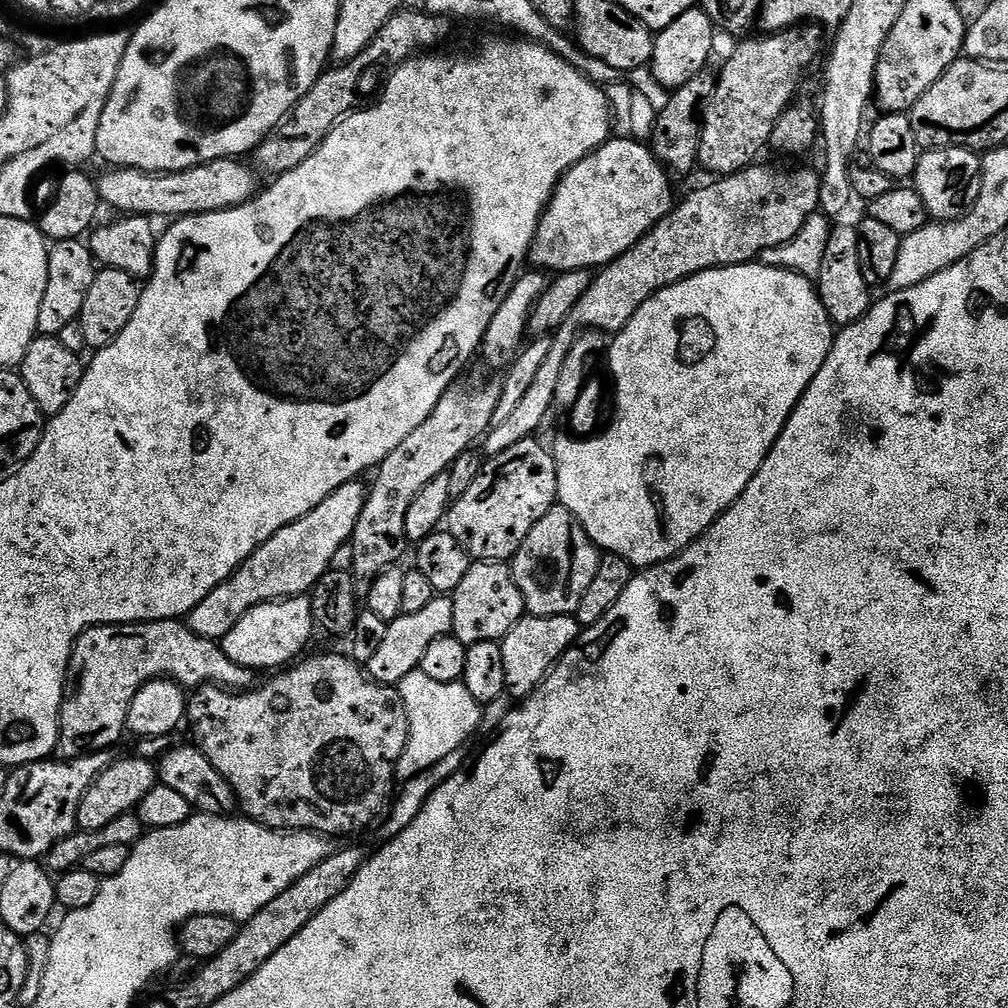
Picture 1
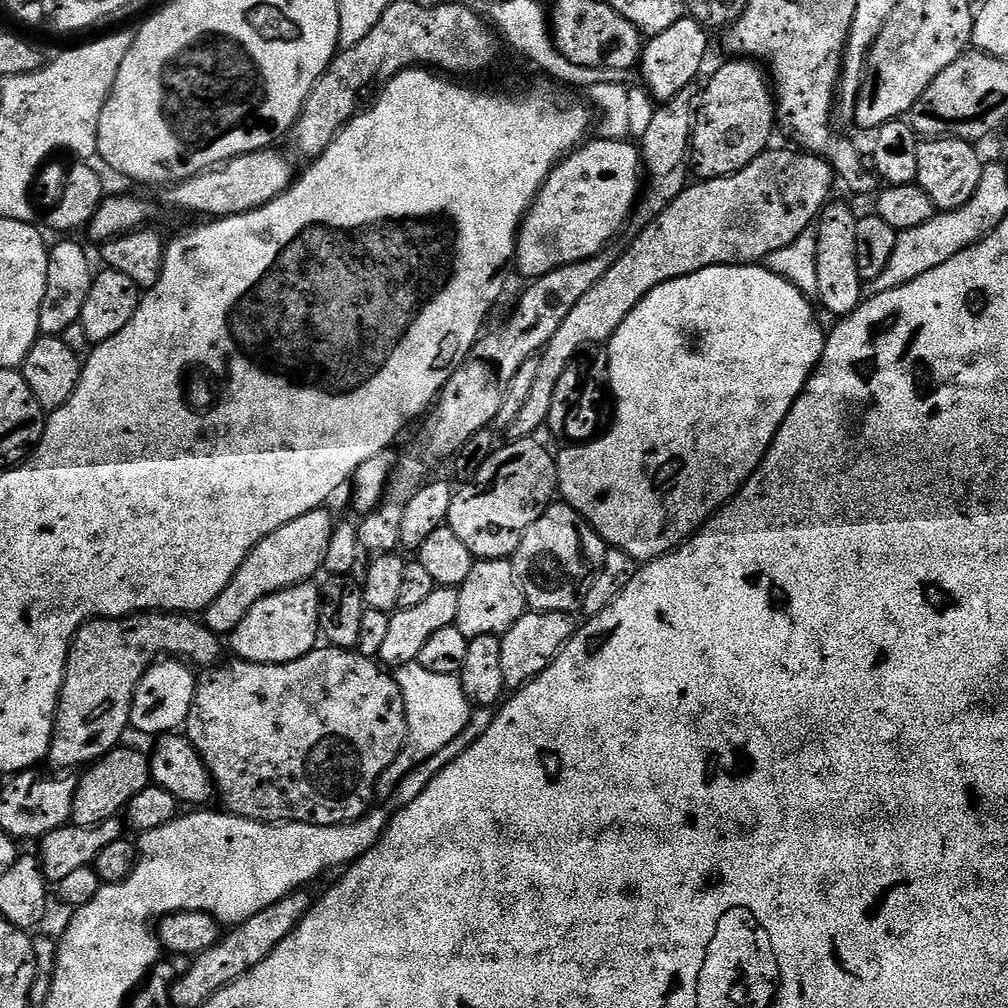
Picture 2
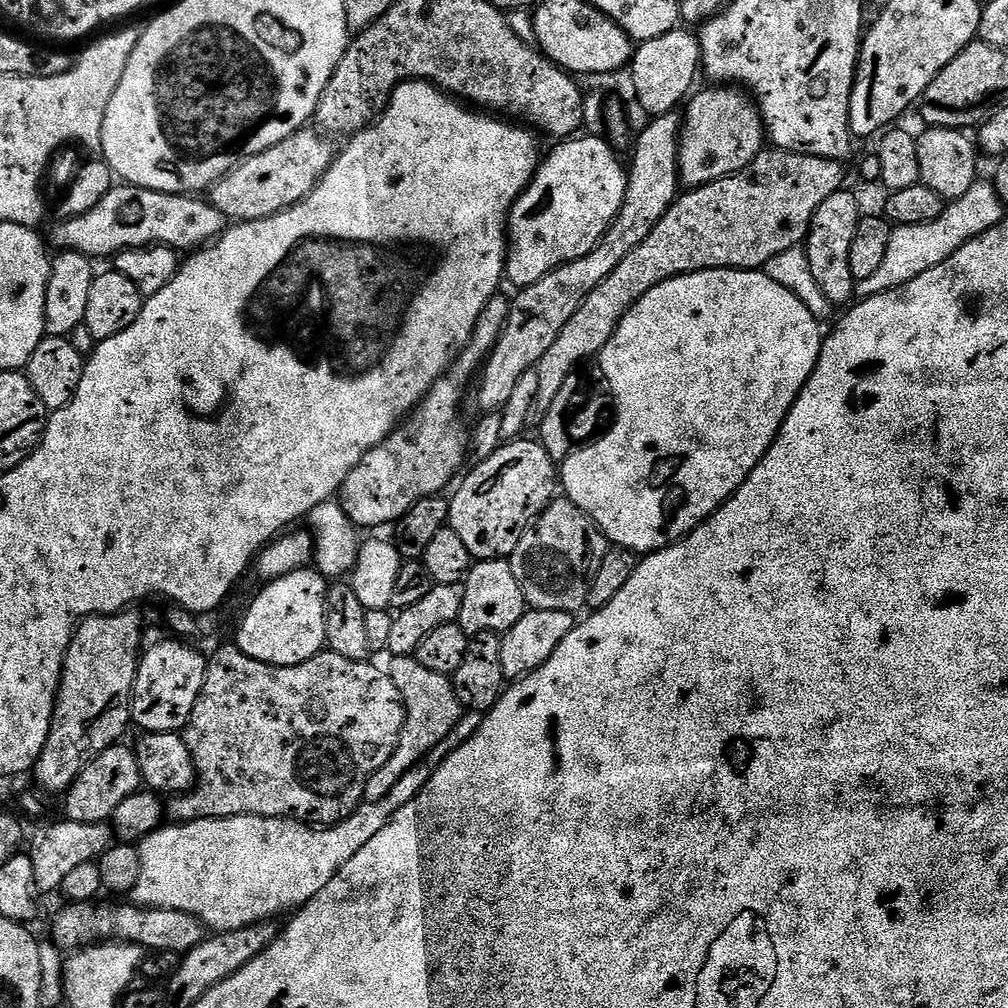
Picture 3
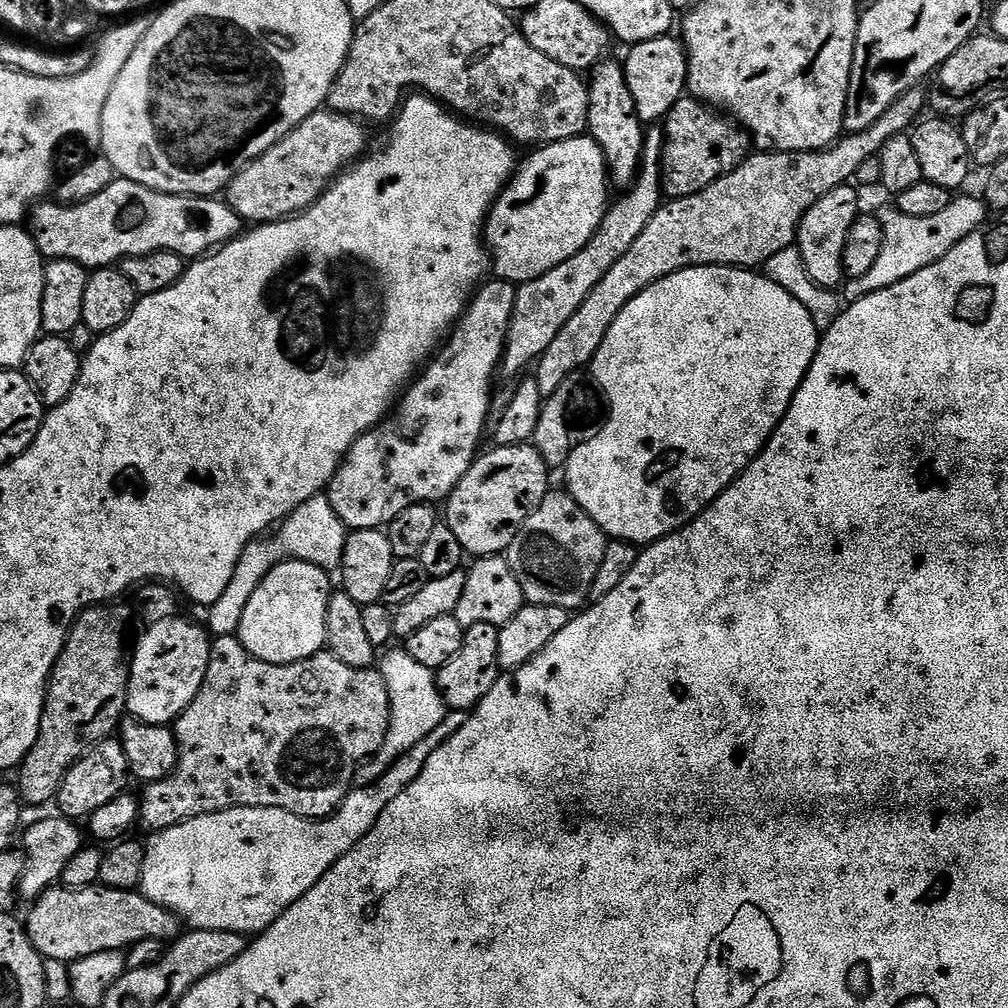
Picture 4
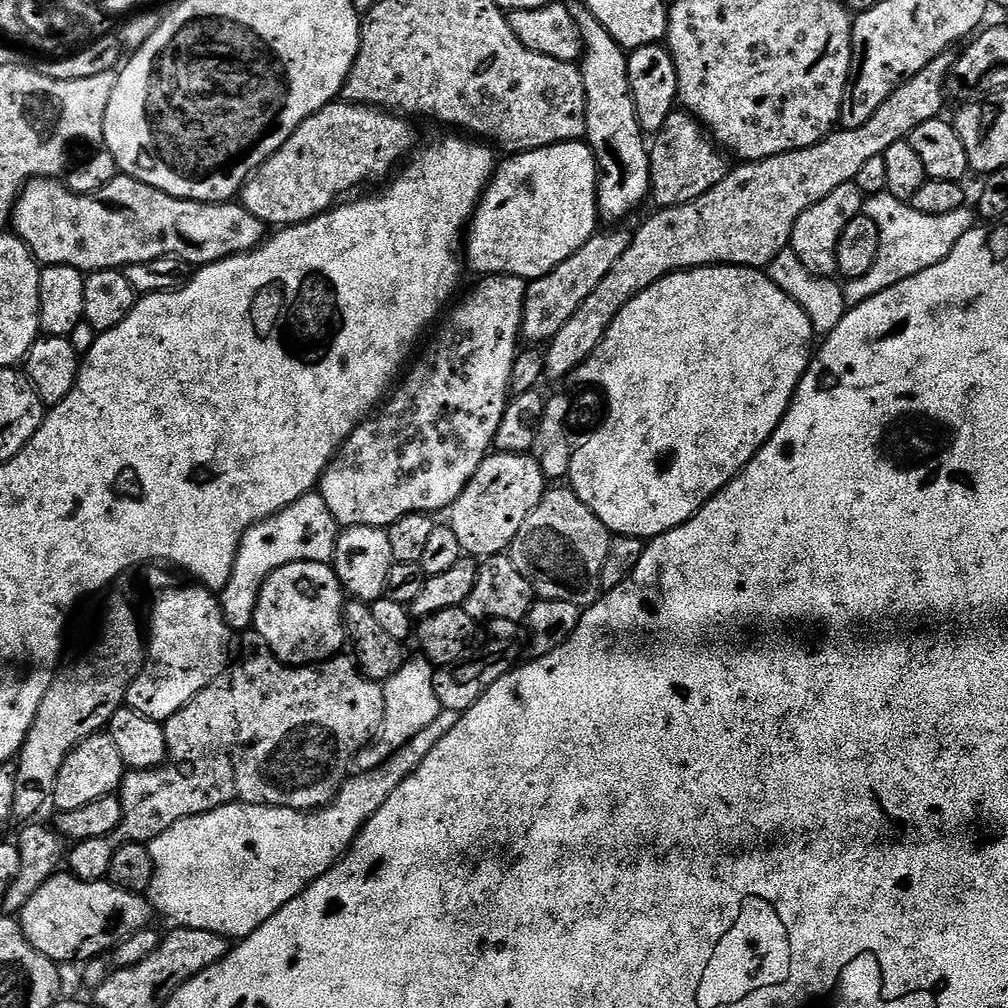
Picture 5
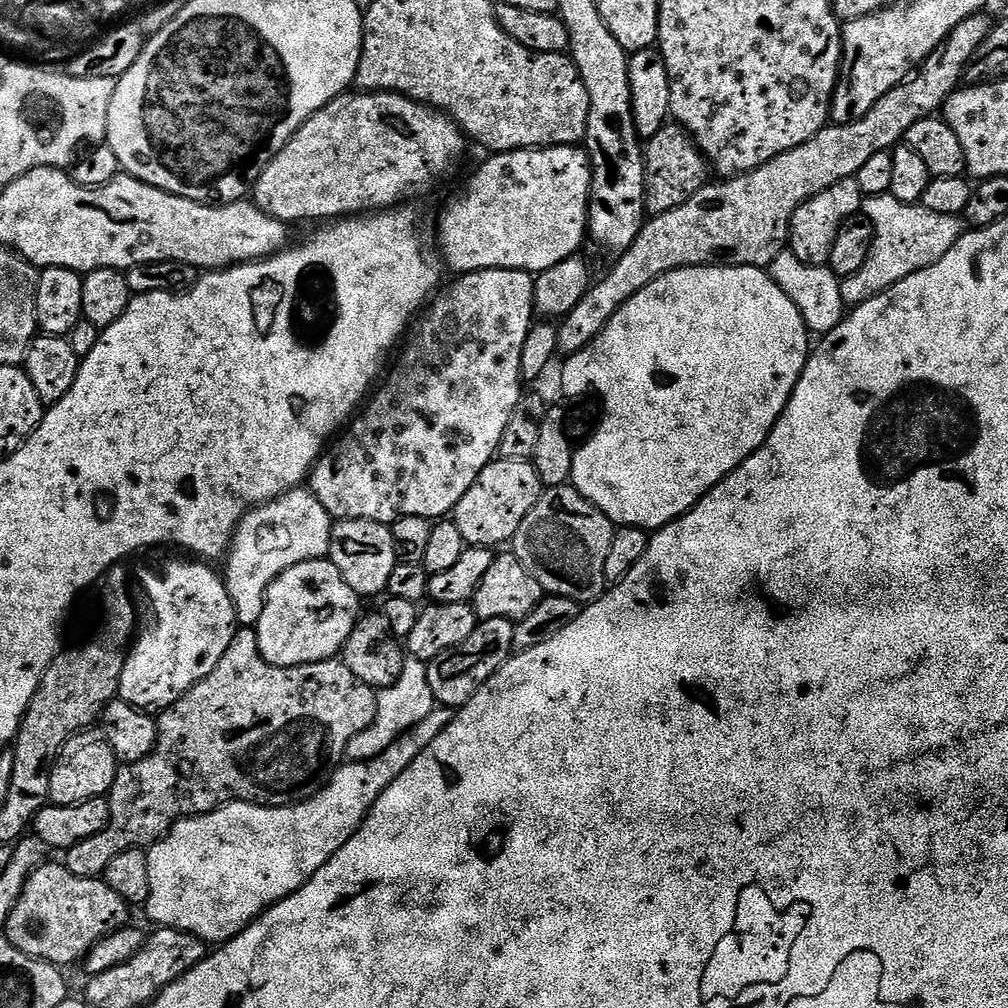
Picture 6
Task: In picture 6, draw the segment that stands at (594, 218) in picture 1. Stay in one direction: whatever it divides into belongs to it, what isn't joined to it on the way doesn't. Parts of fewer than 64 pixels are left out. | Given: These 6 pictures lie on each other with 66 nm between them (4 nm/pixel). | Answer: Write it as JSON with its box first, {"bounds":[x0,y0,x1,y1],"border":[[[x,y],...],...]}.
{"bounds":[440,146,592,274],"border":[[[580,146],[567,148],[519,148],[516,152],[498,152],[487,157],[489,160],[472,176],[472,181],[464,188],[464,193],[457,200],[452,200],[444,208],[440,216],[440,252],[448,263],[452,274],[465,272],[481,272],[482,270],[522,270],[539,274],[550,270],[550,266],[558,266],[558,262],[566,262],[566,258],[577,255],[581,251],[580,243],[586,240],[588,230],[588,195],[592,181],[592,167],[588,154]]]}

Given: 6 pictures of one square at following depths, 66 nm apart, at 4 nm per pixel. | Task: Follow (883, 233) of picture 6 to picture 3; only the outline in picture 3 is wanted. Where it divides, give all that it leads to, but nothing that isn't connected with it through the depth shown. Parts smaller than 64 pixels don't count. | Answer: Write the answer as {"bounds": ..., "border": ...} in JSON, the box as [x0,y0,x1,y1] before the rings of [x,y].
{"bounds":[855,179,1006,301],"border":[[[977,179],[976,184],[970,186],[970,190],[966,190],[966,194],[962,194],[960,200],[951,201],[945,207],[944,212],[938,214],[938,218],[934,218],[934,222],[918,222],[918,226],[895,225],[890,234],[890,247],[886,249],[885,258],[878,265],[878,270],[874,270],[874,274],[870,278],[856,281],[855,299],[862,301],[882,294],[886,290],[894,290],[898,286],[906,286],[910,282],[914,282],[914,278],[918,278],[918,274],[926,274],[926,270],[934,270],[934,266],[942,266],[942,262],[946,262],[955,252],[962,250],[962,246],[966,246],[966,242],[986,234],[992,227],[1005,219],[1005,216],[1006,206],[998,198],[996,187],[987,179]]]}

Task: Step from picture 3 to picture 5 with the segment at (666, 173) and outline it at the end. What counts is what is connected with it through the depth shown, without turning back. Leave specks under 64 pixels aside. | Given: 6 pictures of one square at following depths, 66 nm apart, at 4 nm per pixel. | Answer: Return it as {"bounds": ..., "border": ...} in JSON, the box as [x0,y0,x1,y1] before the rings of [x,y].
{"bounds":[520,226,633,345],"border":[[[608,226],[596,231],[588,239],[586,246],[574,250],[574,254],[566,258],[566,262],[554,266],[550,274],[542,274],[542,278],[531,281],[525,287],[520,335],[529,345],[547,345],[554,334],[558,334],[558,330],[562,330],[562,326],[566,326],[566,322],[574,318],[578,306],[582,306],[582,302],[586,302],[586,298],[594,294],[598,282],[602,282],[602,278],[606,278],[606,274],[614,270],[614,262],[618,262],[618,258],[626,254],[626,246],[630,246],[632,241],[633,229],[624,227],[628,226]]]}

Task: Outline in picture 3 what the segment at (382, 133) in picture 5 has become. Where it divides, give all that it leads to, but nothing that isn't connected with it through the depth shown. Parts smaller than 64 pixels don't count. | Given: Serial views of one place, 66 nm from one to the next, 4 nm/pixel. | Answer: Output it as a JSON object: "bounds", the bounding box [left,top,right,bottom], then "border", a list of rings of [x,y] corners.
{"bounds":[210,126,338,224],"border":[[[305,126],[290,138],[278,142],[278,146],[270,146],[270,150],[262,150],[262,154],[254,154],[231,168],[212,185],[210,203],[223,214],[225,221],[241,224],[285,212],[304,200],[320,184],[320,179],[338,155],[331,143],[333,141],[325,133]]]}

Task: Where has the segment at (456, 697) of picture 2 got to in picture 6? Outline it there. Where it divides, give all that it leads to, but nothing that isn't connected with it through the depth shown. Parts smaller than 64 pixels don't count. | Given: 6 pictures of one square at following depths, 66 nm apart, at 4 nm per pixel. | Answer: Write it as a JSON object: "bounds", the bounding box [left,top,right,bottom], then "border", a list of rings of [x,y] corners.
{"bounds":[346,663,437,761],"border":[[[405,663],[402,674],[398,674],[398,680],[394,682],[394,686],[377,691],[374,722],[370,726],[366,726],[366,730],[362,730],[362,734],[354,734],[354,738],[350,738],[350,742],[346,746],[347,759],[353,761],[378,758],[378,754],[382,754],[382,750],[386,750],[386,746],[390,746],[390,742],[394,742],[399,736],[406,734],[406,730],[410,730],[410,726],[418,726],[418,722],[422,722],[422,718],[426,718],[426,714],[433,712],[436,707],[437,702],[428,681],[427,663]]]}

